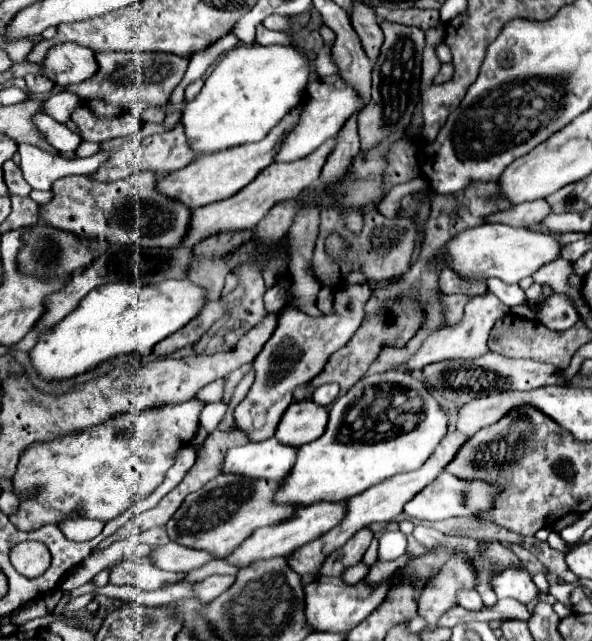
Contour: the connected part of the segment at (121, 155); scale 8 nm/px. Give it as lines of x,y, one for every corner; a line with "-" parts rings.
178,122
174,130
154,134
154,136
148,136
148,138
138,136
130,142
124,142
118,150
112,152
112,158
92,176
96,180
112,182
112,180
122,180
122,178
130,176
132,172
140,172
140,170
158,170
158,172
168,174
168,172
174,172
174,170
180,170
180,168
188,166
194,158
196,158
196,152
190,148
188,138
184,136
184,126

